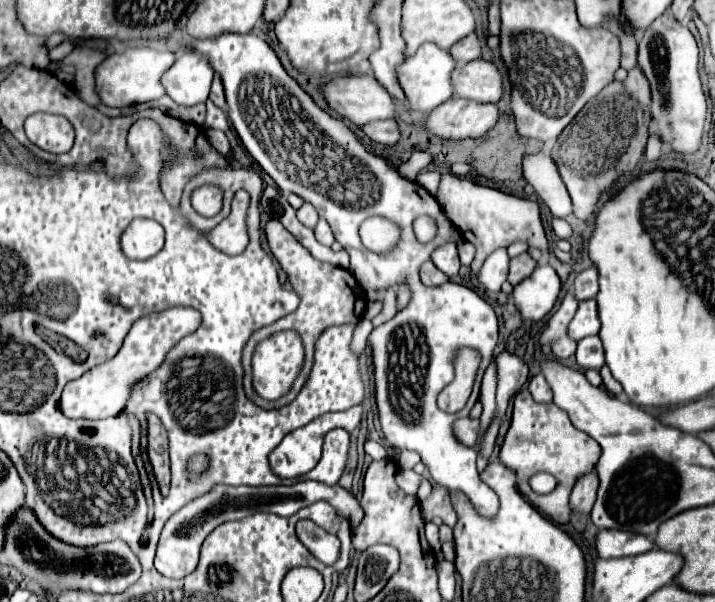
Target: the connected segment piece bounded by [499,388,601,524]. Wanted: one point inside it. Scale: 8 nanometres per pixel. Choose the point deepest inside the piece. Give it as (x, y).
(546, 441)

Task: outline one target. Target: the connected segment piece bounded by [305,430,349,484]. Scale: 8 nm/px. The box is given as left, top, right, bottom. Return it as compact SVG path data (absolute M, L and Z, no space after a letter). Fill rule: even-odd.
M345 430L327 432L323 444L323 456L319 464L309 474L305 474L305 478L317 478L327 484L337 484L337 480L345 470L347 450L349 450L349 432Z

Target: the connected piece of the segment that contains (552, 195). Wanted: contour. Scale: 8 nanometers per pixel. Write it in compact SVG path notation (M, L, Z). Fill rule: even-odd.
M533 152L523 158L523 176L527 184L539 194L539 198L549 206L551 214L557 218L567 218L573 212L567 188L557 172L557 164L547 152Z

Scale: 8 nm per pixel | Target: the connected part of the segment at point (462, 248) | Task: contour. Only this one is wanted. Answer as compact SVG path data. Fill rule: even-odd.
M461 240L461 242L457 242L457 248L459 248L459 259L461 265L469 267L475 256L475 248L473 244L469 244L467 240Z

